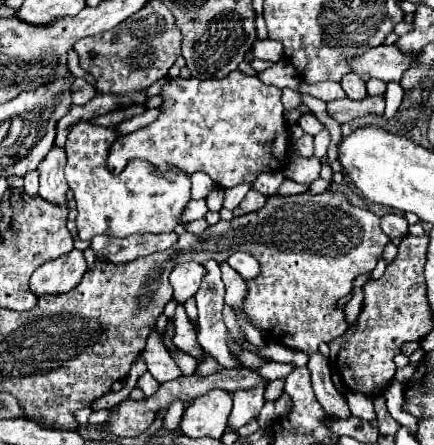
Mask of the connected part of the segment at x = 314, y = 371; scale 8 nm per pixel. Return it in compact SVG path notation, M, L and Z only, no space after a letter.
M317 351L313 355L309 355L309 363L307 363L309 371L311 371L311 383L313 383L313 391L317 401L321 403L321 407L325 409L325 413L335 419L335 421L343 421L351 417L349 405L343 397L343 393L339 389L335 389L331 375L329 375L329 361Z

